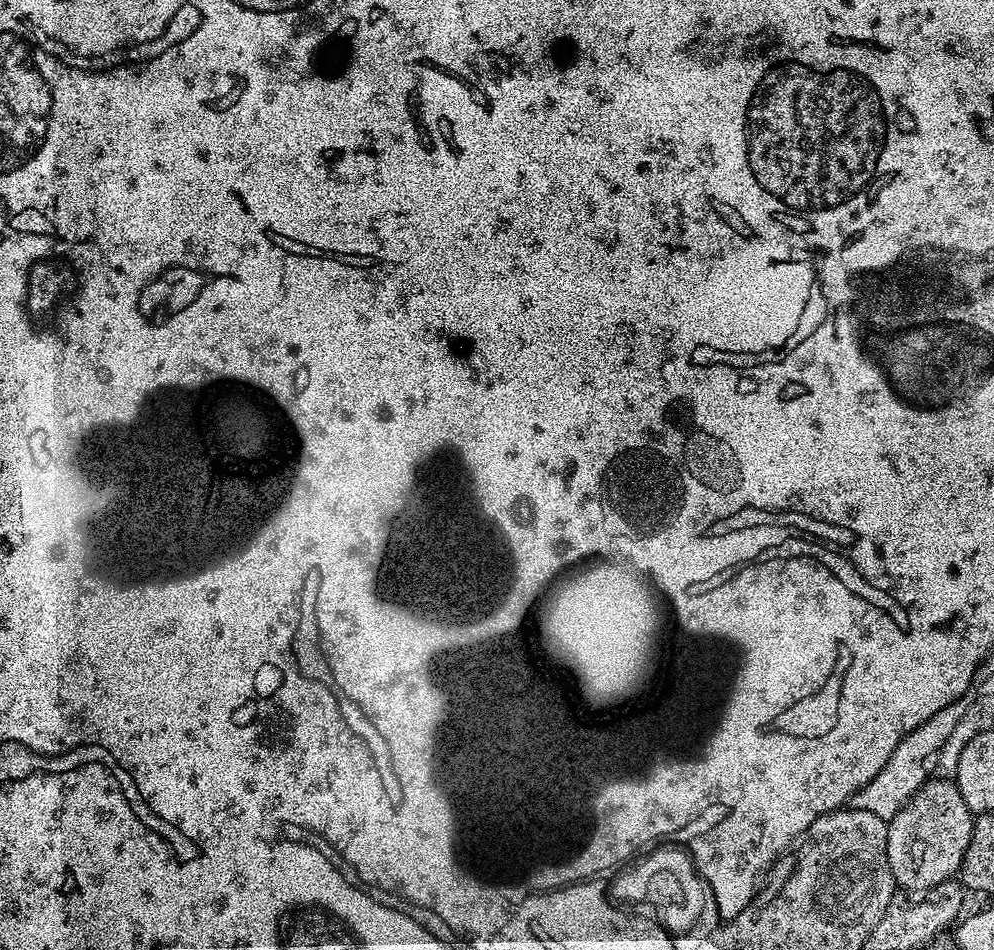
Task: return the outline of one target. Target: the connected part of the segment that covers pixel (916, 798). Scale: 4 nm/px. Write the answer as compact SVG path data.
M925 779L924 785L917 790L908 801L896 811L893 820L887 821L888 841L886 854L892 876L901 889L916 894L928 894L931 888L944 884L948 879L955 877L960 871L962 862L966 858L966 850L970 846L972 837L972 822L974 813L966 806L962 794L951 779L932 780Z

